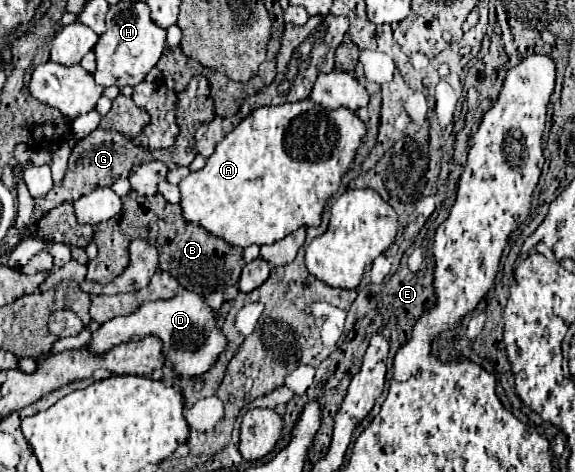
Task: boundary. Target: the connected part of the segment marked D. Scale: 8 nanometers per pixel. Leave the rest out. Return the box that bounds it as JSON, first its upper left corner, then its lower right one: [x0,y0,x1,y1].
[90,291,228,379]

